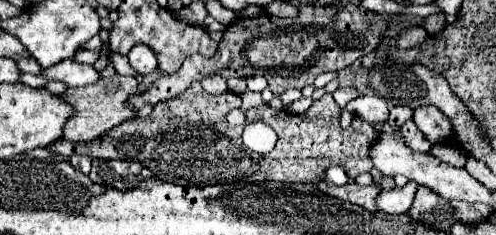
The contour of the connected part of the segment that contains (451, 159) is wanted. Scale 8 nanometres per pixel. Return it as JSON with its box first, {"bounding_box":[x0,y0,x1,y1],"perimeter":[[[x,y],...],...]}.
{"bounding_box":[430,143,468,167],"perimeter":[[[438,143],[438,145],[432,145],[430,153],[434,153],[438,159],[454,165],[454,167],[464,167],[464,163],[468,161],[466,153],[462,149],[456,149],[452,145],[446,145],[446,143]]]}

